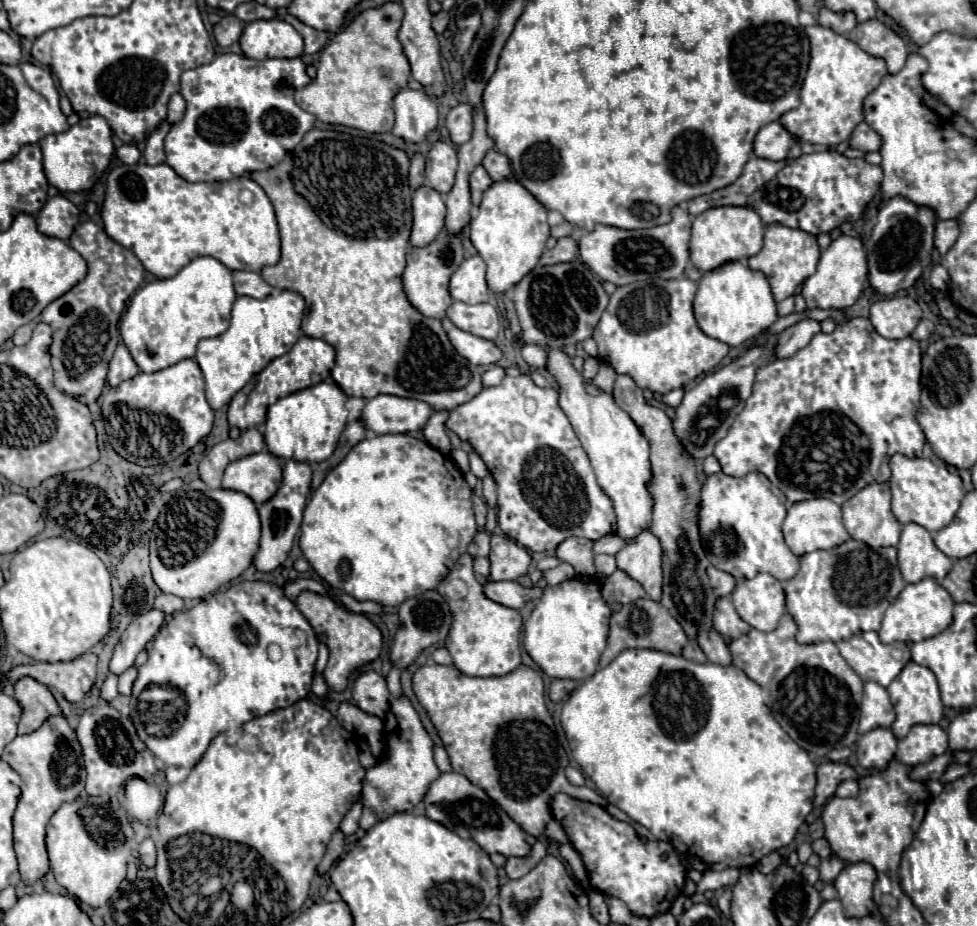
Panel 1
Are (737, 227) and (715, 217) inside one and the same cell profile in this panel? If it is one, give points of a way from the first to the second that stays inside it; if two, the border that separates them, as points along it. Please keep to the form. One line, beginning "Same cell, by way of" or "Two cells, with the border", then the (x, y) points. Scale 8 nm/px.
Same cell, by way of (726, 227)

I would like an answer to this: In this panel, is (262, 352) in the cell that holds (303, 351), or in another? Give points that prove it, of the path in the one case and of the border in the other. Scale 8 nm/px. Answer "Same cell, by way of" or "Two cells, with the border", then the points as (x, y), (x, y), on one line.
Two cells, with the border (251, 382), (272, 360), (283, 356), (286, 352), (290, 352), (294, 344), (304, 335)

